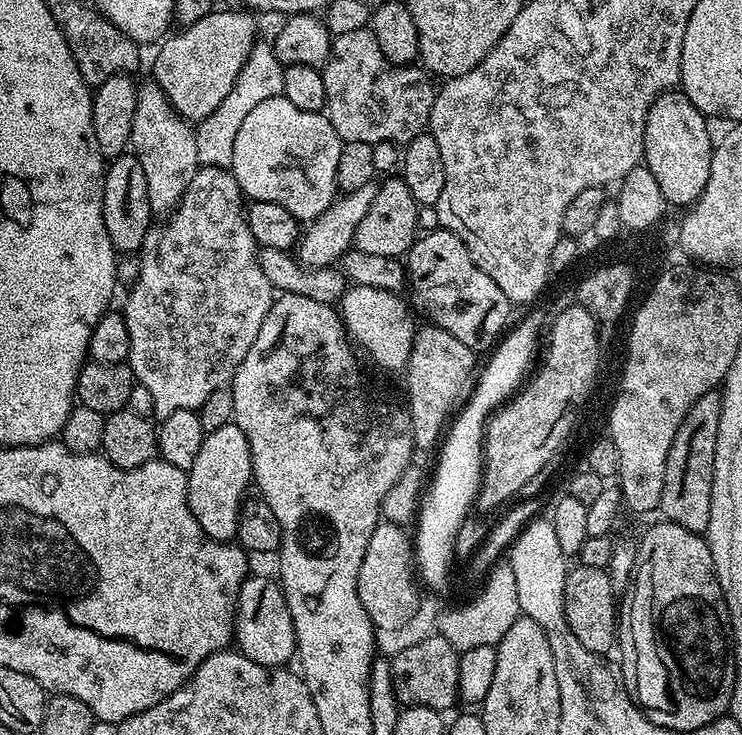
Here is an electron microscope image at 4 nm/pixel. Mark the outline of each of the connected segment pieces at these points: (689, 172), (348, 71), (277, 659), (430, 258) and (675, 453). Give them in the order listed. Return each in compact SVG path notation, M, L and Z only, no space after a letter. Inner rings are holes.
M673 90L663 92L650 106L646 114L646 130L644 131L644 159L643 163L654 174L658 186L662 186L662 194L669 205L685 204L691 206L696 199L706 190L706 178L710 178L710 162L712 161L712 150L714 147L714 136L708 133L709 121L704 113L690 102L690 98L683 91Z
M368 28L350 30L350 34L335 37L332 55L328 57L322 73L325 80L326 115L344 144L366 142L373 146L380 143L403 146L428 128L430 110L438 91L433 77L420 66L391 64Z
M252 574L242 582L236 599L234 644L246 658L271 669L285 667L287 660L296 656L294 622L284 601L284 590L273 577L271 580L268 576Z
M439 226L433 229L425 236L423 233L406 254L407 287L412 288L411 307L417 313L420 311L427 323L454 334L458 342L470 346L473 352L483 353L483 348L491 349L501 339L510 301L476 265L474 258L470 258L468 248L455 234Z
M713 390L702 394L694 406L690 406L690 414L682 418L682 426L678 426L678 434L674 434L674 446L670 446L670 458L666 458L666 478L662 482L662 498L659 515L667 523L677 524L691 532L704 534L708 529L711 516L712 483L714 482L714 450L718 450L718 422L722 418L722 396Z

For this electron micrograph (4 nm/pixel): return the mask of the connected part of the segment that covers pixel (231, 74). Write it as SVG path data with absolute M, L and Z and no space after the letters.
M209 11L198 22L176 30L180 32L173 31L155 49L156 61L152 64L152 72L156 75L153 76L154 83L164 91L173 110L189 122L204 120L218 106L222 106L223 100L238 82L240 71L248 61L252 48L258 43L257 17L251 11L216 11Z

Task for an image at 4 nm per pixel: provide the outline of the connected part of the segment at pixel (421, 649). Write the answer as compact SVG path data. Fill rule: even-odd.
M439 634L424 636L413 644L408 644L397 656L391 657L394 690L401 705L413 708L426 706L438 713L444 708L452 708L458 704L460 687L460 652L457 645L451 644L447 638Z

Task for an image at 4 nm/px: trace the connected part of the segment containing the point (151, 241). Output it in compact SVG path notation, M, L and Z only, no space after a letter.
M197 167L180 204L163 222L153 223L138 253L140 273L122 307L130 334L127 365L136 383L150 390L154 413L163 418L174 410L199 410L214 390L231 385L246 350L254 346L274 299L274 289L259 265L259 251L248 225L246 200L228 168Z

